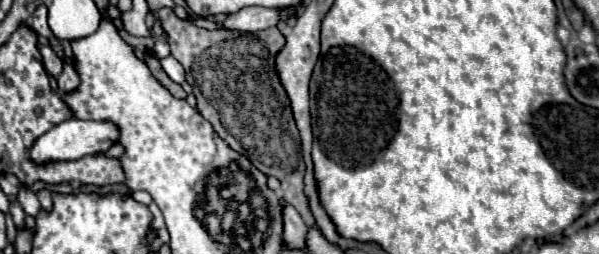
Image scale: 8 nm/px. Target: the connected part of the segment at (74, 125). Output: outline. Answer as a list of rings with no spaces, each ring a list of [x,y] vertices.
[[[69,118],[43,136],[39,136],[33,146],[29,148],[29,160],[37,166],[51,164],[51,162],[69,162],[69,160],[79,160],[83,156],[103,152],[109,146],[113,146],[117,140],[117,128],[111,122],[93,122],[93,120],[75,120]]]

